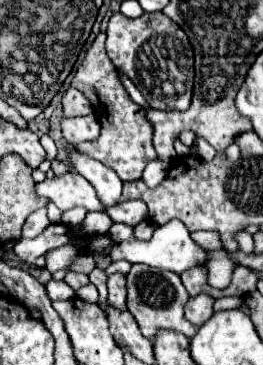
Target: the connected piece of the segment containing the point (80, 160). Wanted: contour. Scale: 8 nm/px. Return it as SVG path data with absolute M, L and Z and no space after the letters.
M70 148L68 154L70 154L70 160L72 160L76 172L82 174L94 186L100 202L106 208L110 208L110 206L114 206L114 204L120 202L122 180L118 178L118 174L112 168L100 164L94 158L88 158L88 156L80 154L76 148Z

